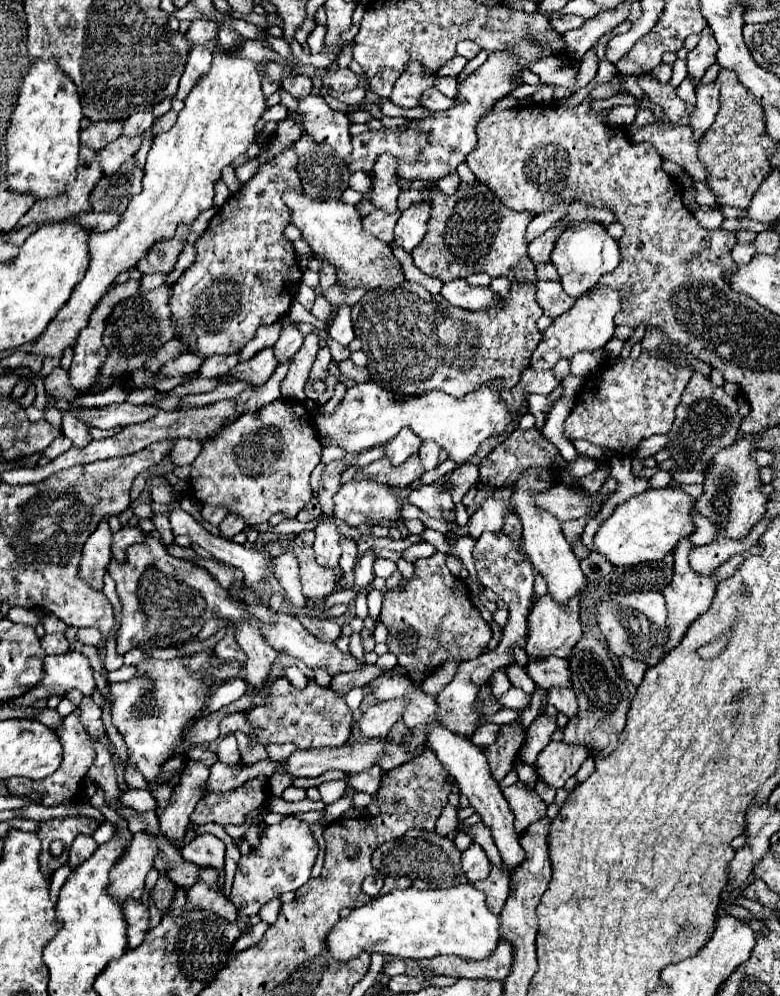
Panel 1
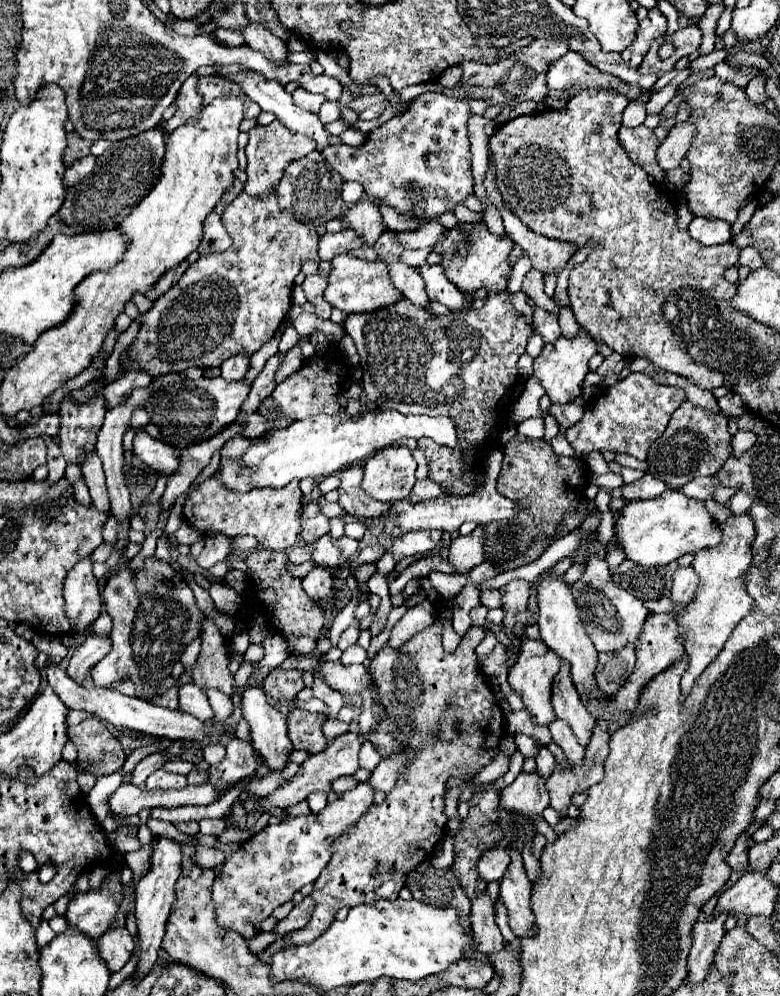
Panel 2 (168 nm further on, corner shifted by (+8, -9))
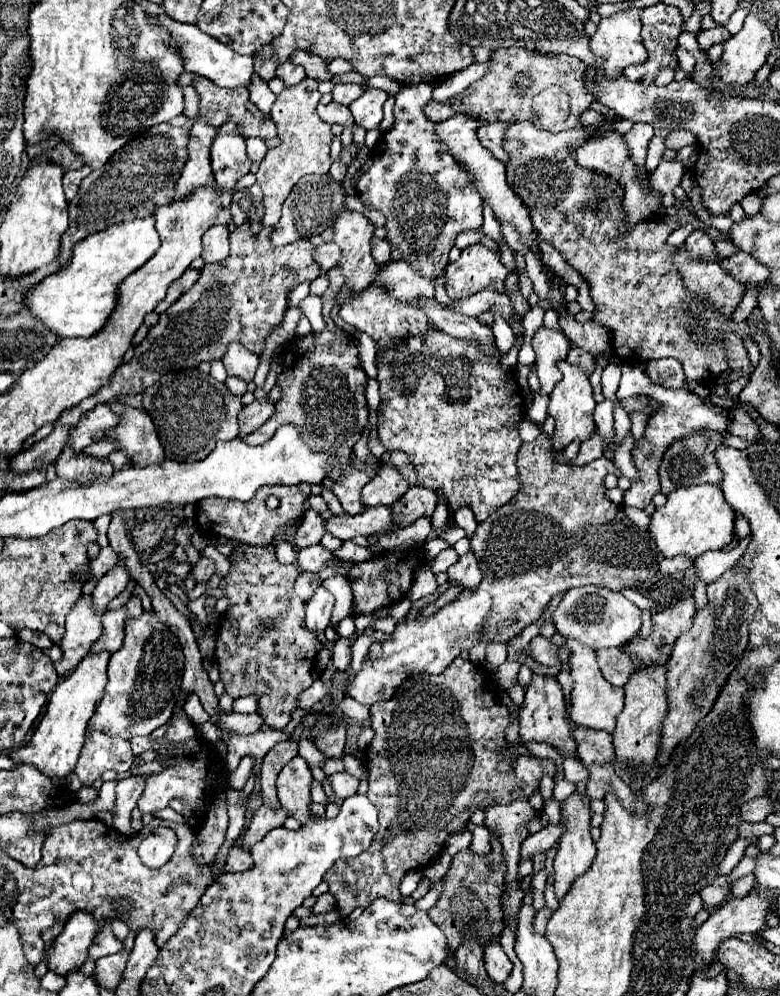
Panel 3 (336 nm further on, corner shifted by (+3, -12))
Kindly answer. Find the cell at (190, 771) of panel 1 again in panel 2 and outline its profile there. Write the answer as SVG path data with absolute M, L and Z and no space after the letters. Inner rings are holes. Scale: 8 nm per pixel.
M160 837L158 845L154 847L152 867L150 867L148 875L144 875L136 885L136 909L134 909L134 915L136 915L136 923L138 923L138 955L140 955L140 961L138 961L136 971L134 971L136 979L142 979L158 961L166 921L168 921L172 903L176 899L174 885L176 885L176 879L180 877L180 863L182 863L180 845L176 841L172 841L172 839Z

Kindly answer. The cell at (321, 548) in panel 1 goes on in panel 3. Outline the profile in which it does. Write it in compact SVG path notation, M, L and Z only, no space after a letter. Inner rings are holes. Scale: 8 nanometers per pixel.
M319 586L305 604L305 614L307 614L305 626L309 626L309 630L313 630L317 634L323 632L329 626L333 604L335 604L333 594L325 586Z

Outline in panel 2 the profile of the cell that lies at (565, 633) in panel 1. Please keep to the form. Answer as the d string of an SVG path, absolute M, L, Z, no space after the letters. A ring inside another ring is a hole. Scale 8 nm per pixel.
M522 637L522 647L520 647L520 657L516 661L516 665L510 669L508 675L508 685L512 687L512 691L516 695L522 697L524 709L528 711L530 719L536 725L548 725L552 719L556 719L554 711L552 711L552 679L556 675L556 671L560 669L560 657L554 655L552 649L548 649L542 641L532 641L528 637Z

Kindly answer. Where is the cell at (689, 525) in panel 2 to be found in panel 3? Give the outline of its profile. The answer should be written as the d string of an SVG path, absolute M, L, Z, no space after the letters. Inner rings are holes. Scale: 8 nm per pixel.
M699 484L689 488L677 488L667 494L665 506L655 508L655 512L651 514L649 534L665 558L687 556L691 560L697 560L701 554L709 550L721 550L731 542L733 520L735 512L727 506L719 486Z

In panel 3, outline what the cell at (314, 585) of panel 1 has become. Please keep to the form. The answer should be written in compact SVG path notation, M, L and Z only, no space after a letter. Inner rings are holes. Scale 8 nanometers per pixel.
M243 546L243 554L239 558L231 558L231 570L221 582L229 600L229 608L225 618L221 618L215 640L215 660L219 664L221 682L225 684L225 692L231 698L257 694L257 712L263 716L267 726L277 730L287 726L291 712L297 710L299 694L311 686L311 668L317 652L317 636L305 626L303 600L293 590L297 574L297 566L281 566L277 562L273 546Z

